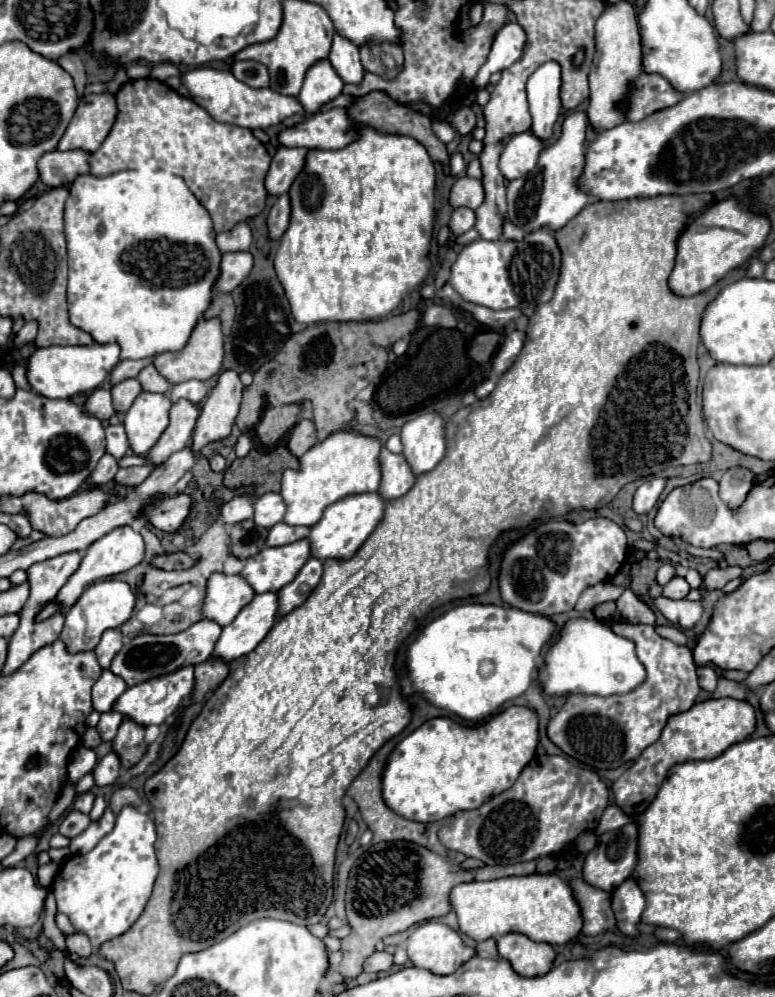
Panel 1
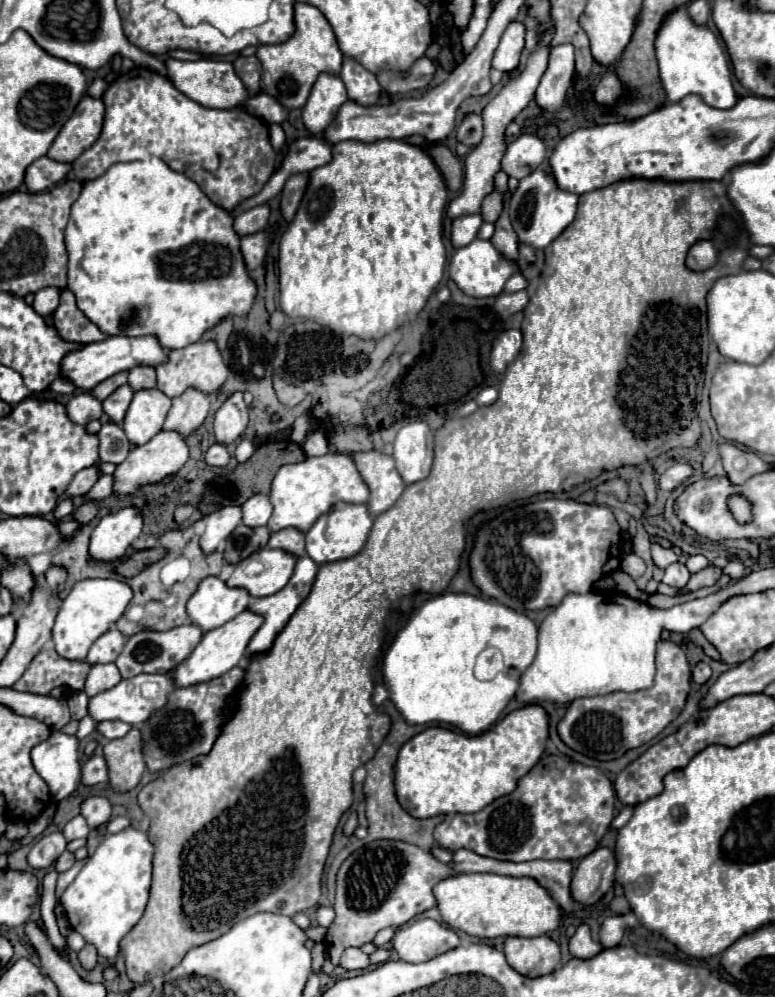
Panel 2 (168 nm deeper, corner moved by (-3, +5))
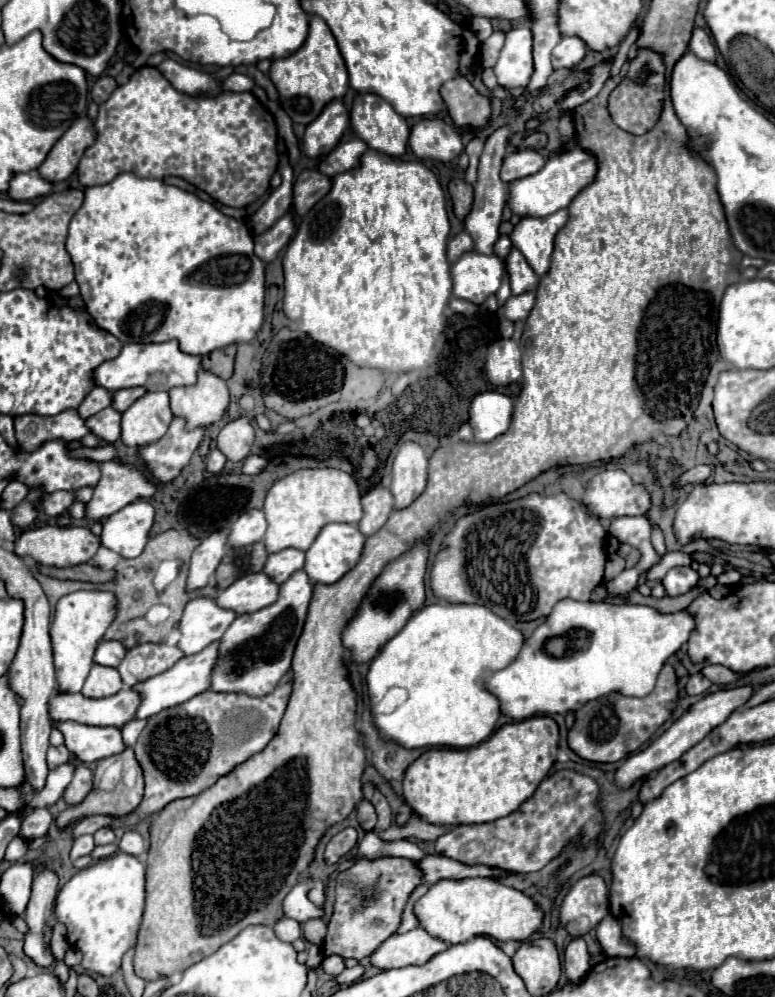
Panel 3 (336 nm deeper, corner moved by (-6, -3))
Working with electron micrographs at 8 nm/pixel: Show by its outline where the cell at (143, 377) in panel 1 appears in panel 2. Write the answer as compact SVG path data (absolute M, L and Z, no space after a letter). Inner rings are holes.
M133 368L127 376L127 384L133 392L155 388L155 368Z

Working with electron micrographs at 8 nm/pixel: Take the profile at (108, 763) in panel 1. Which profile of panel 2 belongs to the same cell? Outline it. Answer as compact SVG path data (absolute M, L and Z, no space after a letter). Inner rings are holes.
M91 756L81 766L81 784L83 786L95 786L107 782L107 766L103 756Z

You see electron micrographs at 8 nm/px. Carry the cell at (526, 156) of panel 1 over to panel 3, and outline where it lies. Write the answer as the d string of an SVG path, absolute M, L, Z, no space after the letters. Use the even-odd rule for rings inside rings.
M530 148L516 150L504 160L500 178L504 182L514 182L514 180L526 178L530 174L536 174L544 166L544 162L546 162L546 158L540 154L540 150L530 150Z

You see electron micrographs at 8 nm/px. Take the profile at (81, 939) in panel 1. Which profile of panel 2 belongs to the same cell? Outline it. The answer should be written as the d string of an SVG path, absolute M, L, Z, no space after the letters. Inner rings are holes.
M87 944L81 952L79 952L79 962L85 970L93 970L95 964L99 962L99 954L95 952L95 948L91 948L91 944Z

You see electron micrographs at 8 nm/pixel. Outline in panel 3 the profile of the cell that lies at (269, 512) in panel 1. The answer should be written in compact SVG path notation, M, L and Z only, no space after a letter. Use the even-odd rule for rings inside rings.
M262 510L244 512L230 528L232 546L248 546L260 542L266 534L266 518Z

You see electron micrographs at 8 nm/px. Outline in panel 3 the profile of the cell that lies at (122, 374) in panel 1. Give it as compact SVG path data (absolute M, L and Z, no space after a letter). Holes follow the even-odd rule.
M94 388L84 400L82 400L82 404L80 404L80 408L78 408L78 412L80 412L80 416L82 418L90 418L90 416L94 416L94 414L98 414L100 410L104 410L104 408L108 408L110 406L110 392L106 390L106 388Z

